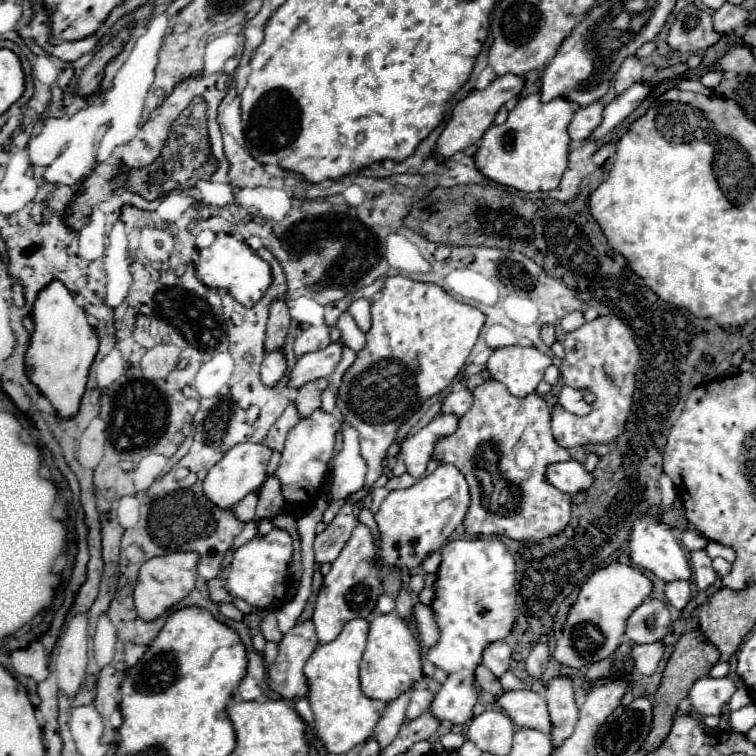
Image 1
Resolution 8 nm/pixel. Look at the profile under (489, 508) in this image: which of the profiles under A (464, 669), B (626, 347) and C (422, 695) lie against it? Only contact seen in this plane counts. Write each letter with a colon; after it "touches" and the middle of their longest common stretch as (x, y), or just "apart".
A: touches (479, 536)
B: touches (553, 434)
C: apart

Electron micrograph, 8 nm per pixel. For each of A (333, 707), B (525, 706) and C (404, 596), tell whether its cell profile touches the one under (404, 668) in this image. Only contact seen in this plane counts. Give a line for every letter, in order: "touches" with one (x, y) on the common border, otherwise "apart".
A: touches (359, 674)
B: apart
C: touches (399, 616)

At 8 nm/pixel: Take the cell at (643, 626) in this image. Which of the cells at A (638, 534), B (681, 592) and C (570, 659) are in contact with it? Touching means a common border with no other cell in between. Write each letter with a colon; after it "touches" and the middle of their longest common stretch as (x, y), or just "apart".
A: apart
B: touches (667, 603)
C: touches (631, 613)

